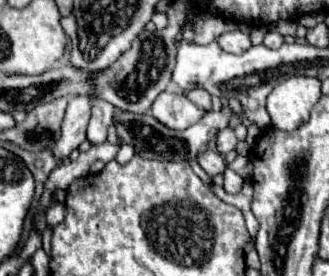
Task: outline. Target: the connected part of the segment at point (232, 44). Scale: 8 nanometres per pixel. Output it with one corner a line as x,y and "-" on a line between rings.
243,31
223,33
221,37
217,37
217,41
219,41
219,45
223,45
223,49
227,49
227,53
243,53
252,46
249,35

